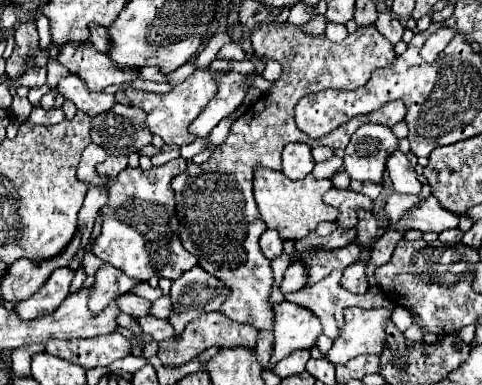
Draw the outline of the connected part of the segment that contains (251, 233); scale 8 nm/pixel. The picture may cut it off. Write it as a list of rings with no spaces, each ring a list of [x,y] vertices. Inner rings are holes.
[[[273,22],[253,30],[251,44],[257,58],[277,60],[281,64],[281,76],[257,102],[253,102],[253,106],[247,108],[241,118],[233,122],[227,140],[215,148],[213,156],[201,166],[189,164],[183,174],[173,178],[171,188],[175,192],[175,212],[179,218],[179,238],[183,248],[195,254],[199,266],[211,276],[219,278],[229,290],[229,298],[221,304],[219,312],[233,322],[253,324],[257,330],[271,330],[273,310],[269,306],[269,294],[273,274],[269,260],[259,248],[259,236],[265,232],[265,222],[261,222],[253,198],[253,166],[281,170],[281,150],[289,142],[305,142],[311,148],[345,148],[351,134],[363,124],[393,126],[401,122],[405,116],[405,106],[383,104],[379,110],[347,120],[343,126],[337,126],[323,138],[309,138],[295,124],[297,100],[327,88],[357,90],[359,86],[365,86],[373,70],[385,68],[393,62],[393,44],[385,42],[377,28],[357,30],[341,44],[335,44],[325,36],[305,36],[299,26]]]

